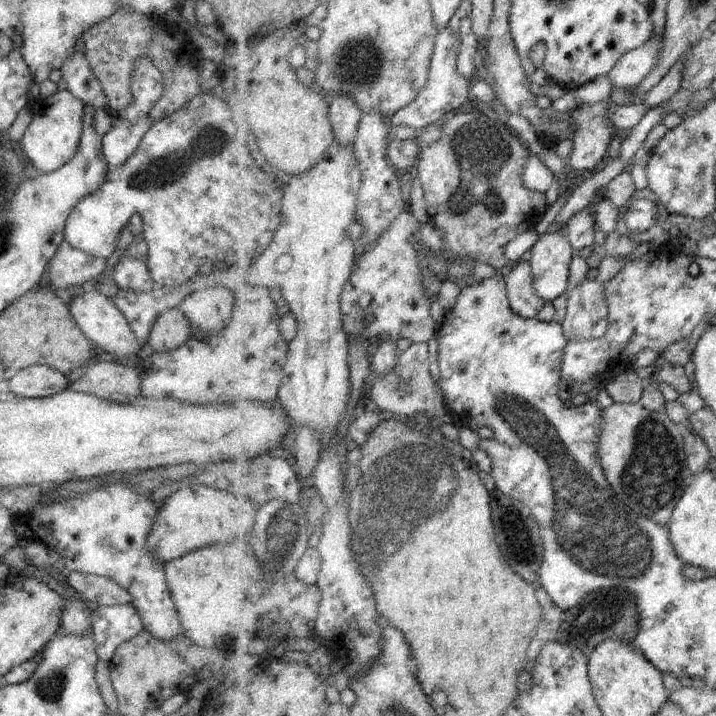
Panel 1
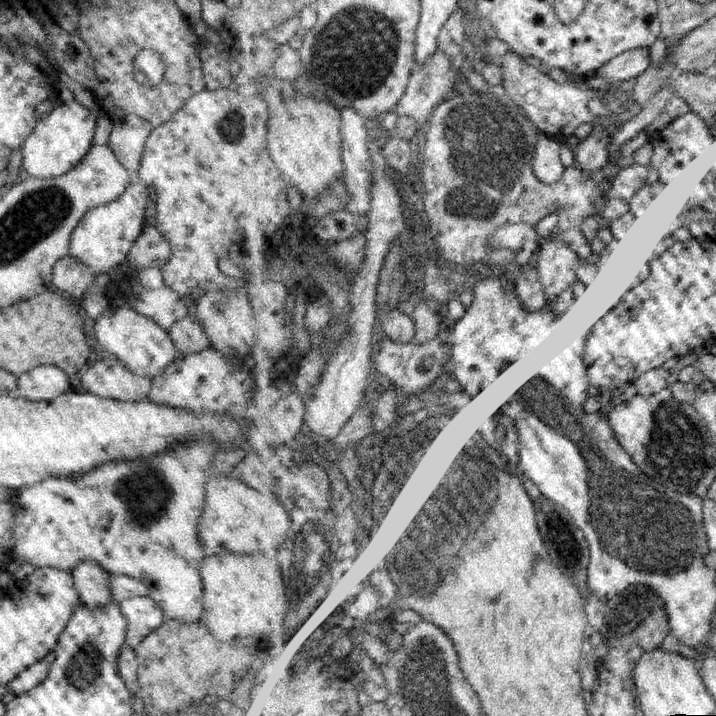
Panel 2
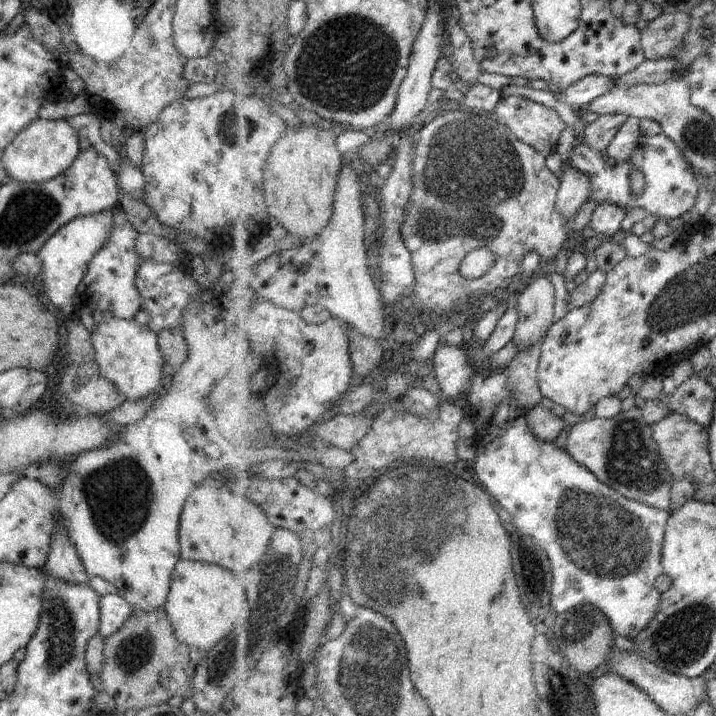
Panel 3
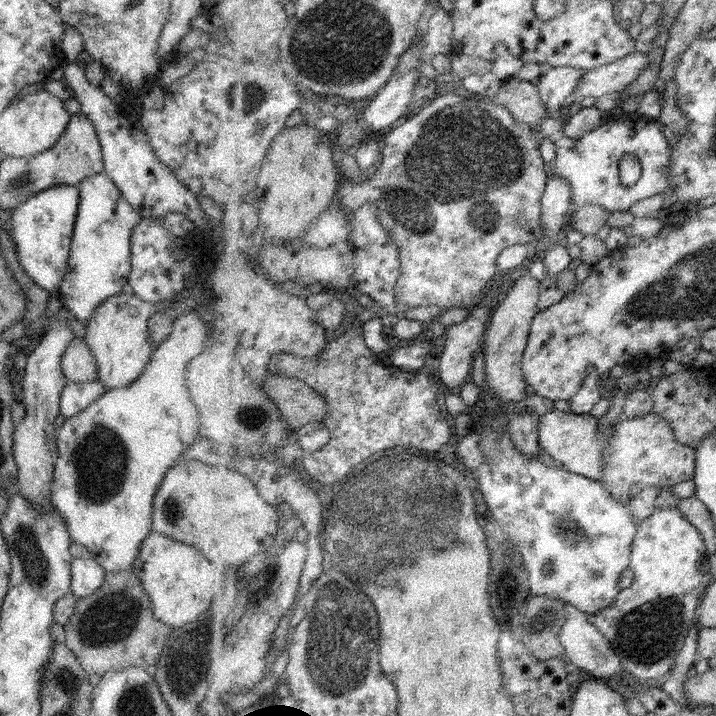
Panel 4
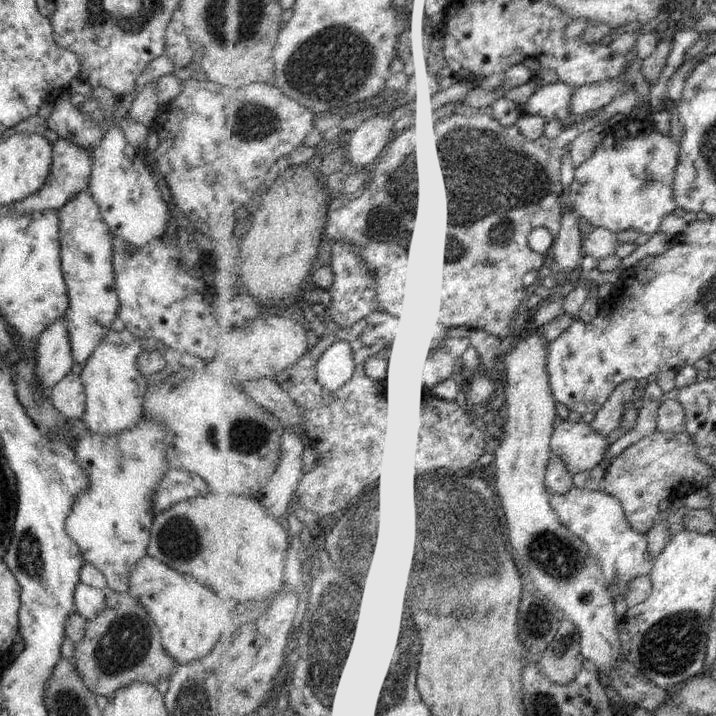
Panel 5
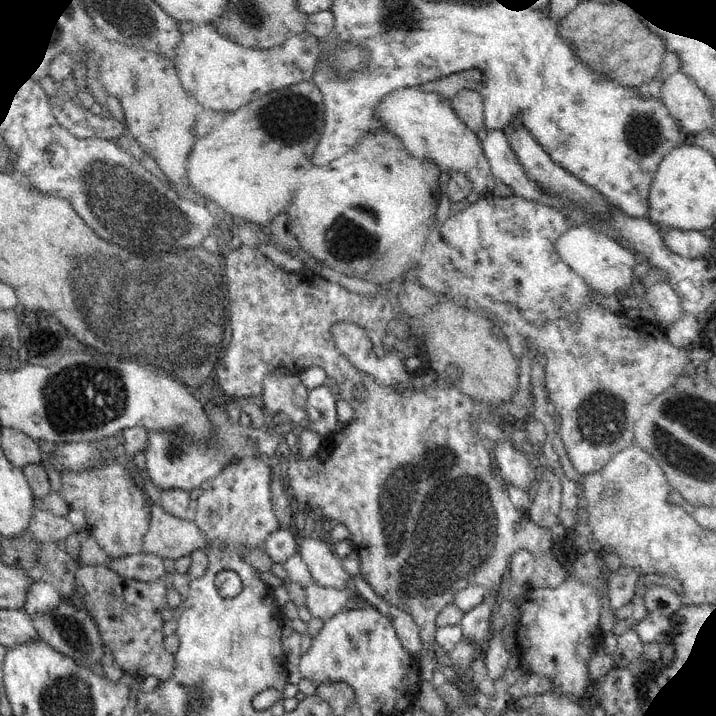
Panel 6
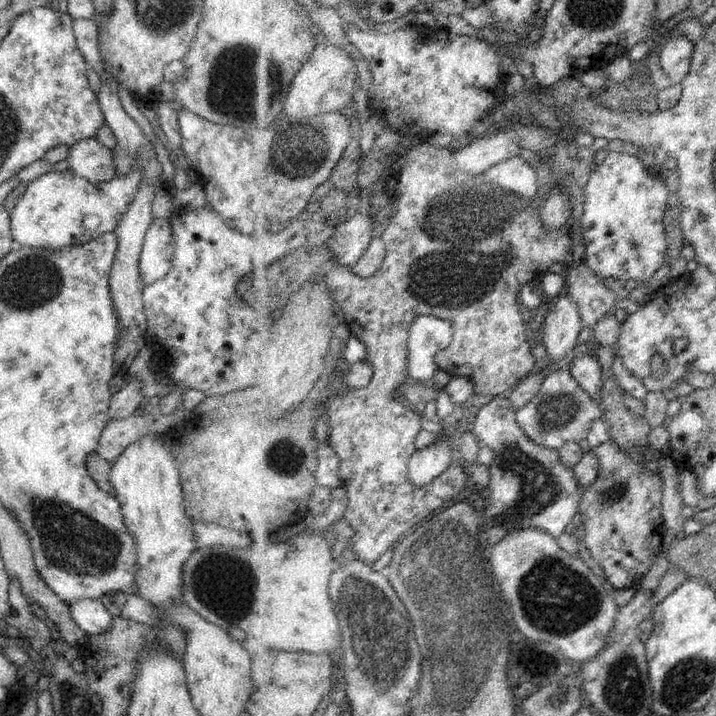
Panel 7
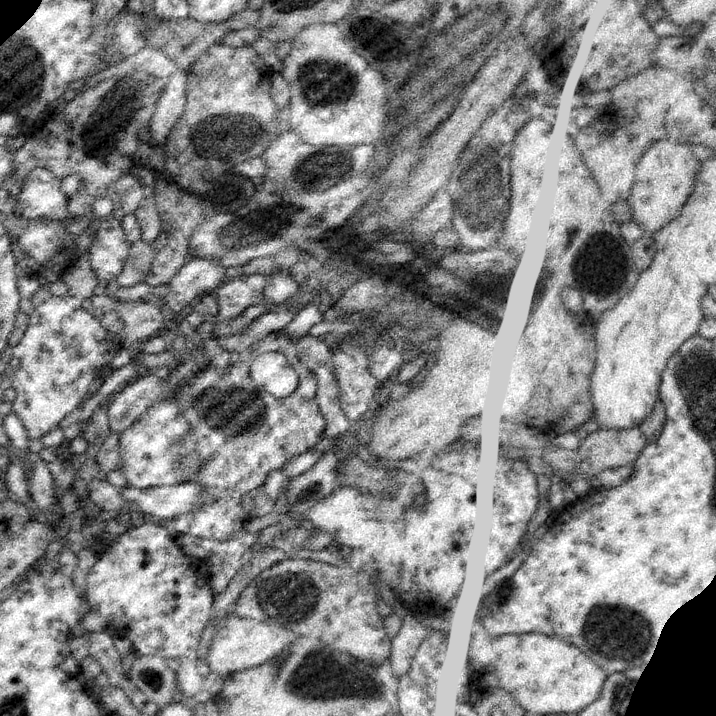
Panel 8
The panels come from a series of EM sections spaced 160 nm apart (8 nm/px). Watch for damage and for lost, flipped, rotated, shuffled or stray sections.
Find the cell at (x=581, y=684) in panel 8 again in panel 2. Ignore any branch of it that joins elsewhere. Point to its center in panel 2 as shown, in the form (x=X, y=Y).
(x=58, y=141)

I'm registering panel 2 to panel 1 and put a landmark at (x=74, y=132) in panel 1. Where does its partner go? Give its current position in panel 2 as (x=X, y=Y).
(x=82, y=132)

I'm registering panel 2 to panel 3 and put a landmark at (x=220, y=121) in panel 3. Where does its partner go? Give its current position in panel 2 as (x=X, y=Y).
(x=228, y=116)

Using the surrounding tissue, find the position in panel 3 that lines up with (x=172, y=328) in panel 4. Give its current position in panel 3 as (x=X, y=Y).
(x=184, y=356)

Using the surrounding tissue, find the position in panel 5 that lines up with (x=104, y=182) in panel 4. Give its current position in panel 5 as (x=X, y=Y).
(x=90, y=211)

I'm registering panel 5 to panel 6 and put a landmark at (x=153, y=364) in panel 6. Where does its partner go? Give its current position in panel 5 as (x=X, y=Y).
(x=492, y=526)

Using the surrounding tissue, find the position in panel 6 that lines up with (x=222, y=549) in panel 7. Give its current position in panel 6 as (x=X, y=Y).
(x=310, y=137)

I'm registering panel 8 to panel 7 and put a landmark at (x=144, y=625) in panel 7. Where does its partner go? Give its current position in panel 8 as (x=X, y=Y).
(x=690, y=282)

